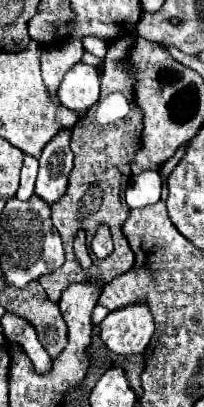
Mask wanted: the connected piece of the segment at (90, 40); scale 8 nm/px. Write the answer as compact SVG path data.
M93 36L84 38L82 43L85 51L88 51L101 59L105 58L108 49L107 43L102 42L102 40Z

